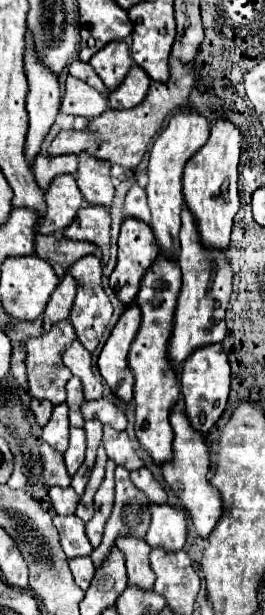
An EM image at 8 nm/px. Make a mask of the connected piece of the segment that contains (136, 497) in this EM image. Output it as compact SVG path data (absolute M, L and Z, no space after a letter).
M116 468L116 498L114 498L114 510L106 522L102 544L90 554L96 568L108 558L116 538L132 536L132 538L144 538L148 524L150 524L150 502L148 498L134 488L134 484L128 478L128 470Z

